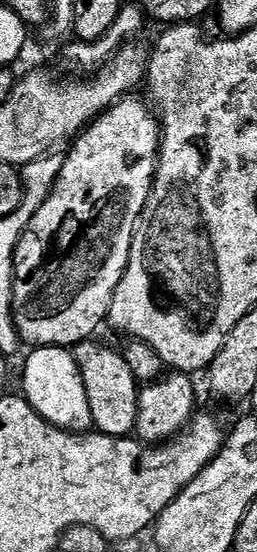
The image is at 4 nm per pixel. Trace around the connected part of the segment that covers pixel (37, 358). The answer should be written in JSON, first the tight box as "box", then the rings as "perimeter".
{"box":[23,345,94,433],"perimeter":[[[64,345],[37,346],[36,351],[24,363],[23,398],[45,421],[66,431],[88,433],[93,430],[94,420],[88,390],[76,363],[75,354]]]}

